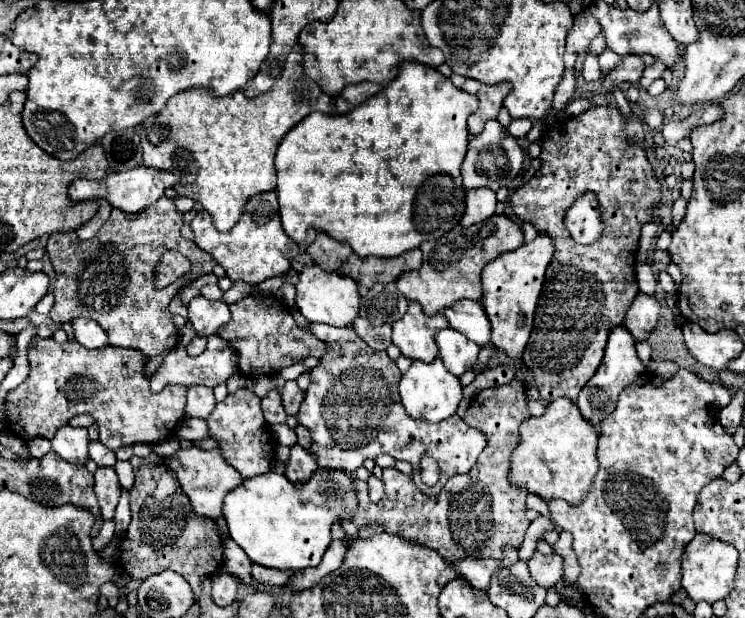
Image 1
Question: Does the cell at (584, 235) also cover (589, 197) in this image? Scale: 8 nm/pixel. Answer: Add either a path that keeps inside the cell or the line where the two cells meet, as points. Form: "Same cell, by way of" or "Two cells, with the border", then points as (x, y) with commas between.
Same cell, by way of (591, 222), (585, 210)

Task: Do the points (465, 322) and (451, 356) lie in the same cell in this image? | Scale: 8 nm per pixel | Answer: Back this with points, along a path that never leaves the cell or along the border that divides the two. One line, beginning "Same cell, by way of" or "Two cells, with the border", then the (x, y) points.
Two cells, with the border (449, 325), (459, 330), (464, 336), (467, 336), (481, 347)

